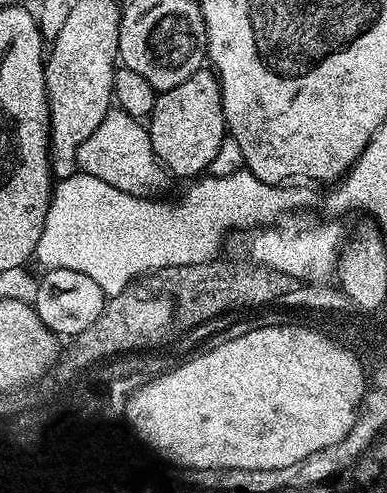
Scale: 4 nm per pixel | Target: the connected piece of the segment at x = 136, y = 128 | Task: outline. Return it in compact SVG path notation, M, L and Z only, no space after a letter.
M112 108L105 120L101 120L97 132L81 144L77 152L77 166L82 173L97 176L97 180L105 180L105 184L113 184L113 188L121 188L121 192L135 194L138 198L154 195L165 175L163 163L153 152L148 127L118 108Z

